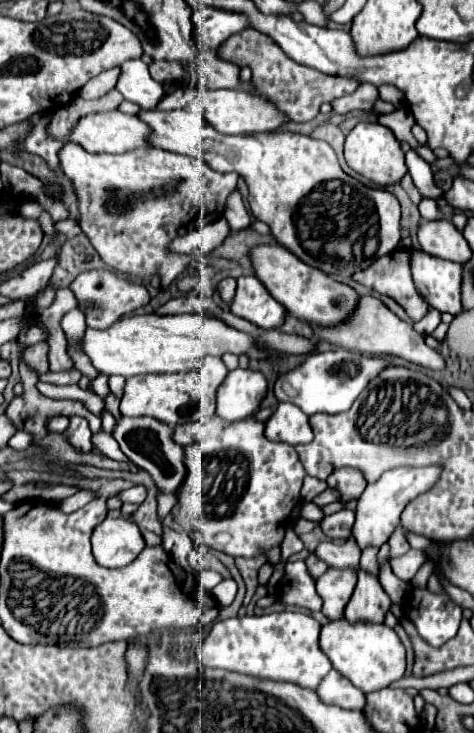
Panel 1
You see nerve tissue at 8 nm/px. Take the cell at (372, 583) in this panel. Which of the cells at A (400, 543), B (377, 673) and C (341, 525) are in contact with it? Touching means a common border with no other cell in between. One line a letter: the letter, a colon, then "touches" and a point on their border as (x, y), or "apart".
A: apart
B: touches (362, 622)
C: apart

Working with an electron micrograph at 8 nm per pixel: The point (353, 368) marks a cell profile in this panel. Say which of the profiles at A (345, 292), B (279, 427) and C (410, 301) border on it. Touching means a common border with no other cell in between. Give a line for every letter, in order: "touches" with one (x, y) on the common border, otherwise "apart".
A: apart
B: touches (296, 406)
C: apart

